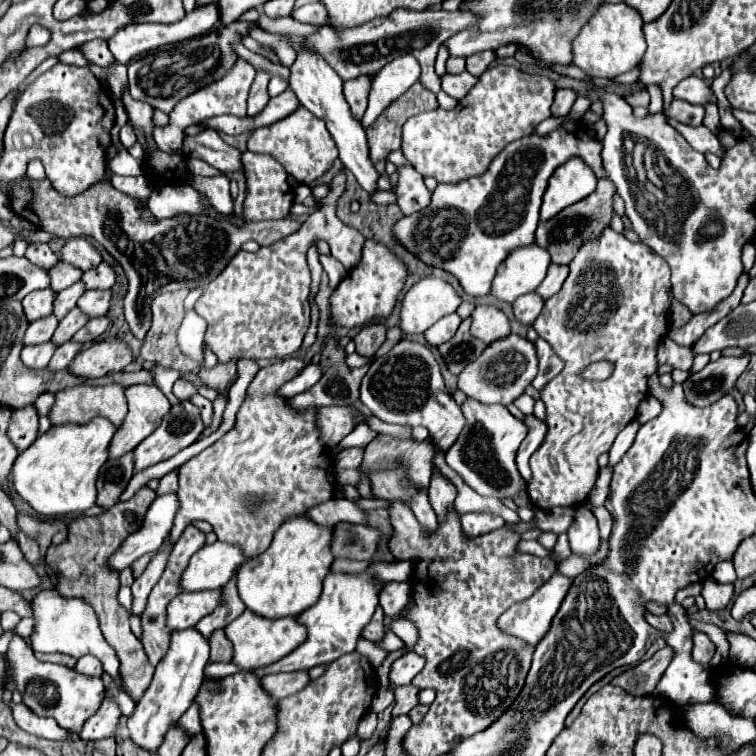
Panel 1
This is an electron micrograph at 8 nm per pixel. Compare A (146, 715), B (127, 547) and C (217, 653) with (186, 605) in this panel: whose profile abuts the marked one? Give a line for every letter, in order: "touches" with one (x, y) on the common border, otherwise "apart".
A: touches (183, 628)
B: apart
C: apart

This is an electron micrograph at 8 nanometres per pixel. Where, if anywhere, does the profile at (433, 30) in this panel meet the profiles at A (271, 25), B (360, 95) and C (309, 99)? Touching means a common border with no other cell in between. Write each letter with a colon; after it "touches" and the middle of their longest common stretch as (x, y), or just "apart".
A: touches (299, 34)
B: touches (357, 76)
C: touches (324, 60)

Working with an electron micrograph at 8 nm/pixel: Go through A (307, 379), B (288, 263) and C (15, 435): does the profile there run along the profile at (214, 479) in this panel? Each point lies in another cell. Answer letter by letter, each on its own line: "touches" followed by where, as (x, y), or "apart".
A: touches (287, 381)
B: touches (280, 358)
C: apart

